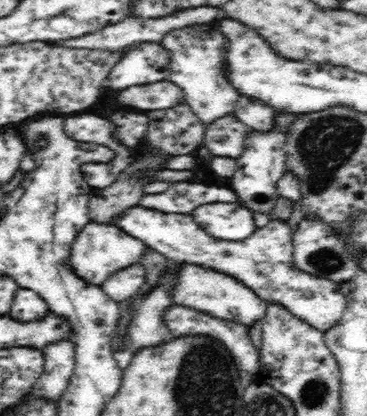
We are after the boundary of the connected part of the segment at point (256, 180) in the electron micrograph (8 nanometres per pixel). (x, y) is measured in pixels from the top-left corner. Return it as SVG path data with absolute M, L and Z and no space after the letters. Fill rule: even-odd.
M277 113L275 126L268 132L252 131L245 143L245 152L237 160L237 170L228 180L228 186L237 194L239 200L249 209L264 214L272 214L274 204L281 197L276 189L277 183L286 172L284 144L288 134L288 126L296 120L291 113Z

